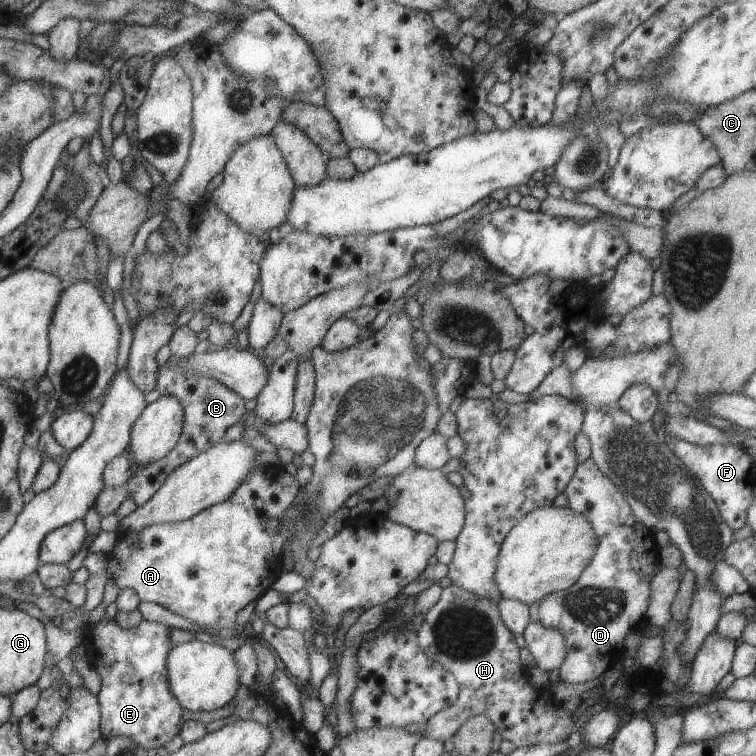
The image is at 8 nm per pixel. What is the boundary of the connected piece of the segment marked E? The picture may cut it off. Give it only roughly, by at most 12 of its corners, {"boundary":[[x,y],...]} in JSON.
{"boundary":[[108,615],[97,650],[101,737],[161,751],[186,711],[169,692],[171,629]]}

